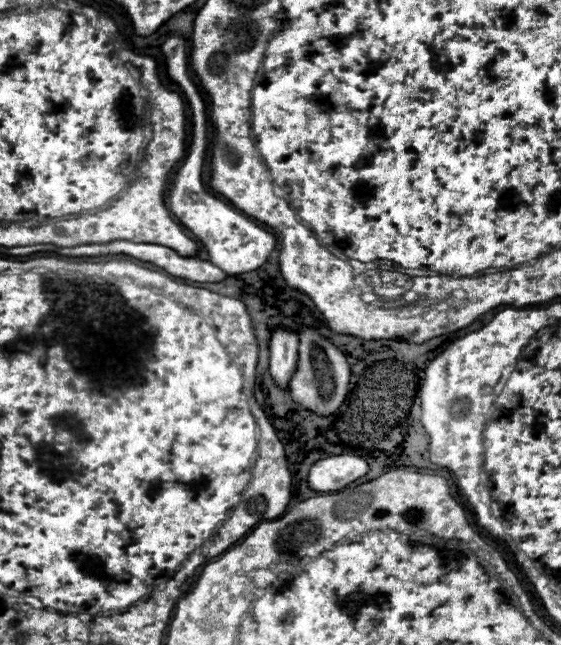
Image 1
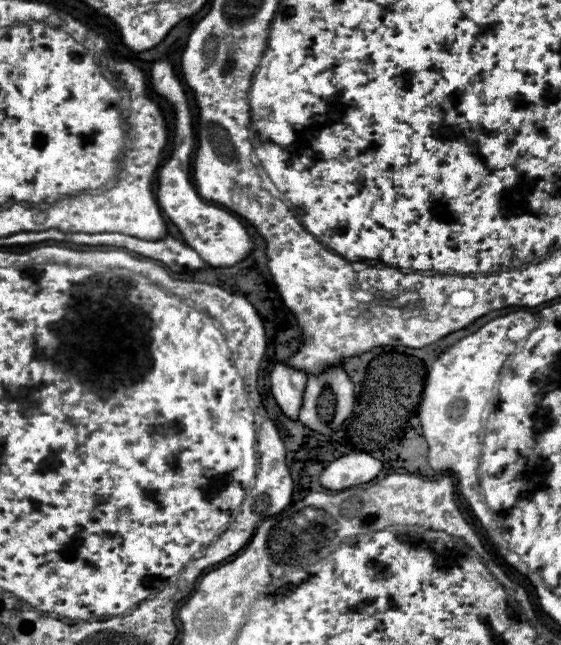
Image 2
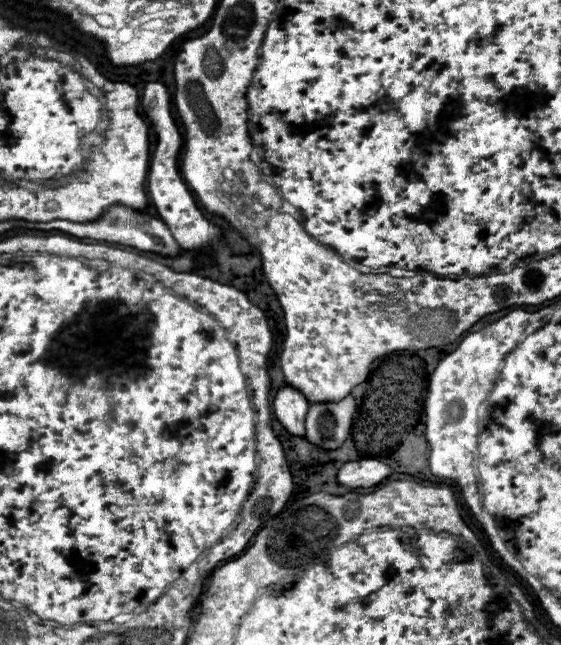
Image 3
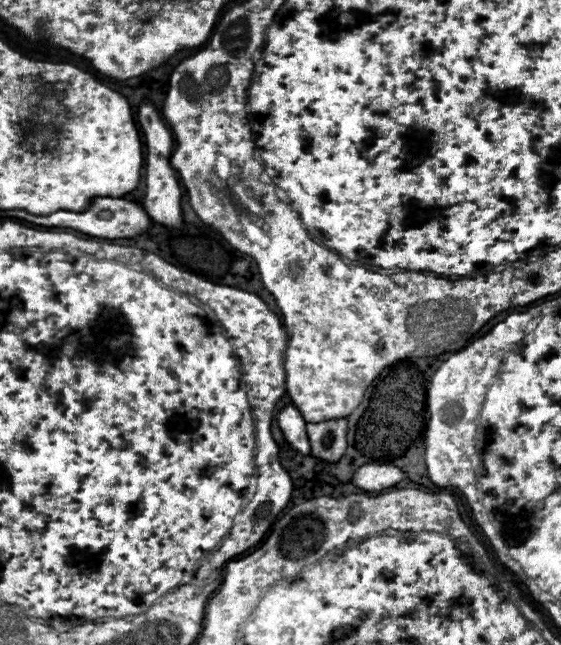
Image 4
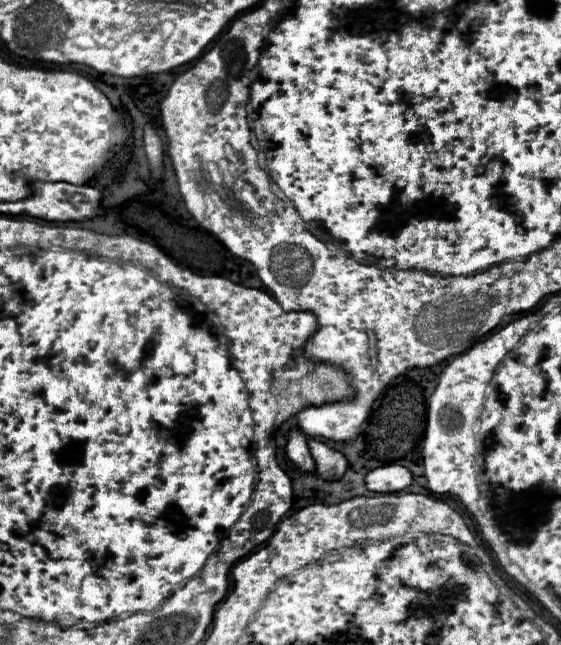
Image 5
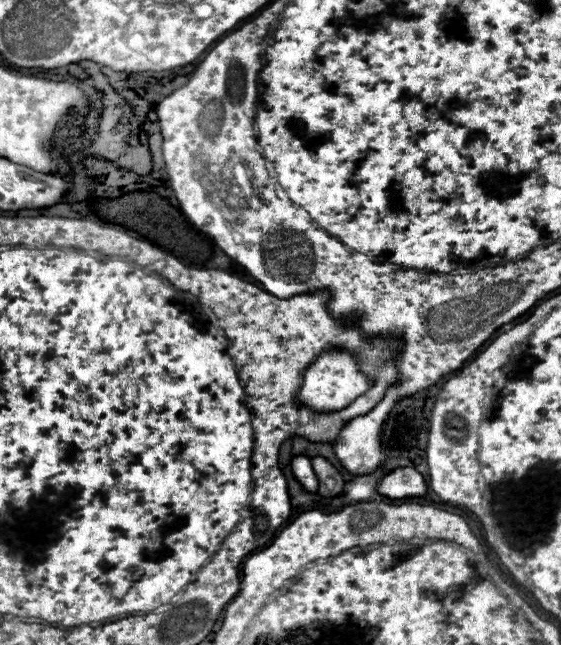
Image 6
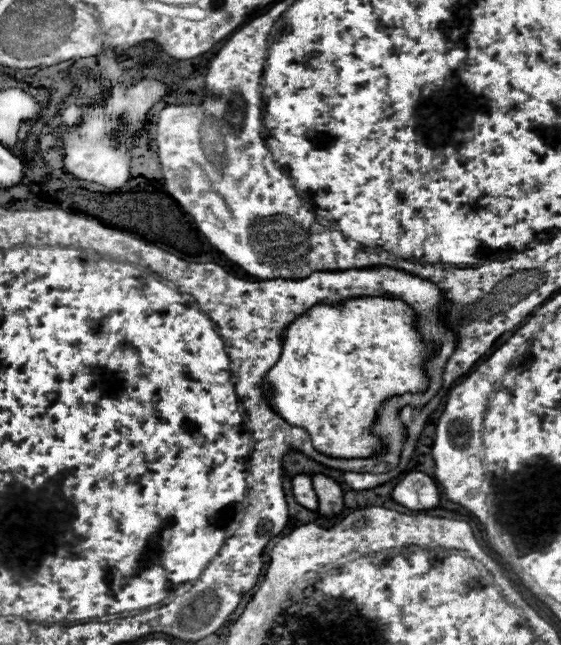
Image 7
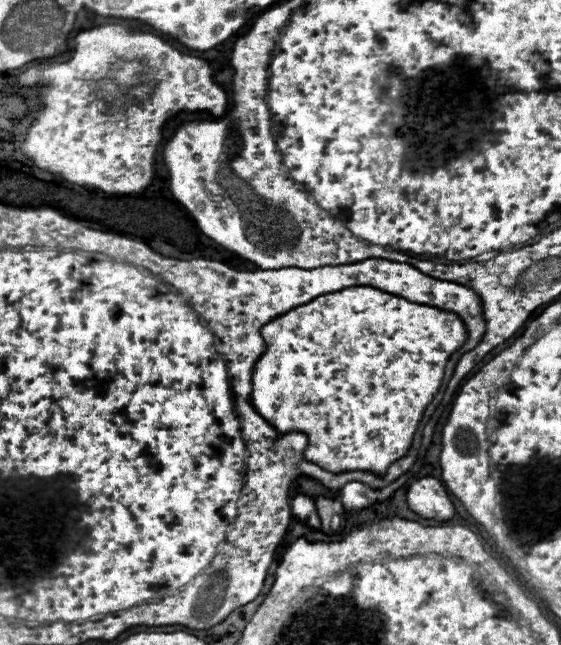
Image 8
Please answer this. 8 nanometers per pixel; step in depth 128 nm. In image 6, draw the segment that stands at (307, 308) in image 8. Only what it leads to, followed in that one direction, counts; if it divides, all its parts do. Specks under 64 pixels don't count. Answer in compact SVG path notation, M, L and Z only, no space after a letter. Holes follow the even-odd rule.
M344 348L322 352L306 370L302 376L302 388L296 392L296 402L300 406L308 406L314 412L340 412L348 408L356 398L366 394L372 388L372 380L366 378L356 362L356 356L346 352Z

